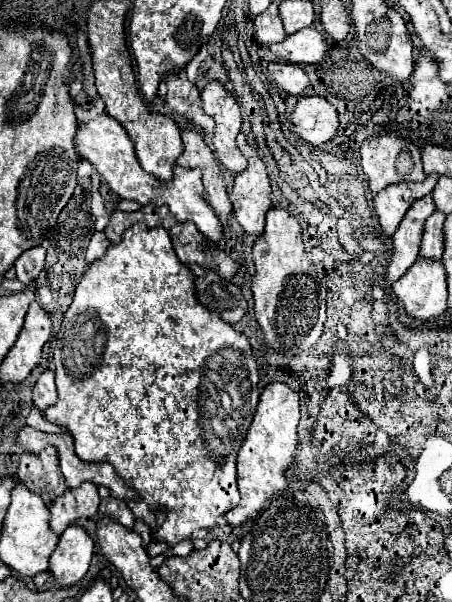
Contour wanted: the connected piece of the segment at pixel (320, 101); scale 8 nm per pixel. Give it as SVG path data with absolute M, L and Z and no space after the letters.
M300 97L294 111L292 111L292 121L298 133L304 133L304 139L312 145L322 145L330 141L338 129L338 111L324 99L324 97Z

